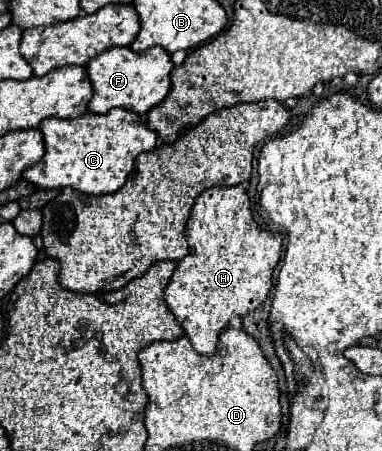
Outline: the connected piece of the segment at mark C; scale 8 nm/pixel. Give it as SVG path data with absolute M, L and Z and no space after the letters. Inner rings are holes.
M113 108L107 114L87 112L77 120L51 116L41 122L39 130L45 136L45 156L41 158L41 162L27 168L23 172L23 178L43 190L71 186L83 194L95 196L117 192L133 172L135 158L141 152L151 152L157 142L157 134L145 124L145 120L125 108ZM65 122L77 124L69 140L65 140Z

